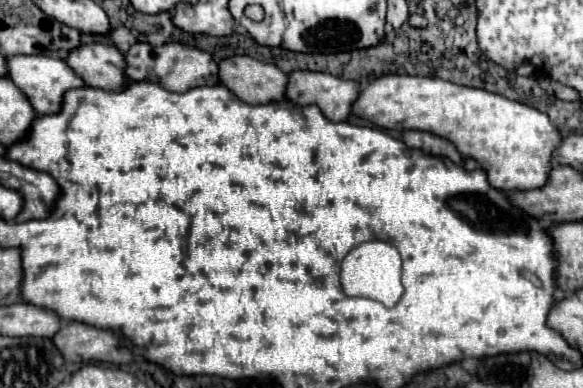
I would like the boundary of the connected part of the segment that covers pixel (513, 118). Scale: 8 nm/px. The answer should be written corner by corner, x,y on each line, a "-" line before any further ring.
390,74
390,76
380,76
374,82
370,82
356,98
352,112
358,118
364,118
372,122
378,128
386,130
422,130
436,134
440,138
448,138
462,156
474,158
482,170
488,174
490,186
502,192
512,192
512,190
532,190
532,188
542,188
546,184
546,176
550,170
550,156
552,150
560,144
560,134
548,120
544,112
538,112
526,104
508,100
500,94
492,94
480,88
468,88
468,86
458,86
440,78
424,78
424,76
400,76
400,74

